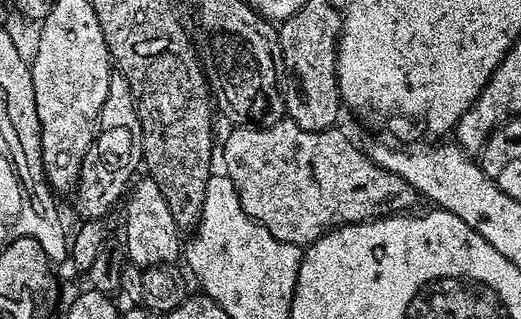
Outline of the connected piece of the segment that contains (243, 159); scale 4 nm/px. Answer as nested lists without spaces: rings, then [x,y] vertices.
[[[283,120],[272,124],[271,126],[255,126],[253,124],[238,124],[233,127],[234,131],[226,138],[226,143],[221,143],[220,158],[222,154],[222,162],[224,172],[232,180],[232,184],[238,193],[240,204],[244,208],[244,212],[248,212],[250,218],[261,224],[264,228],[268,228],[268,232],[272,232],[272,236],[276,236],[276,240],[280,240],[284,244],[296,244],[300,247],[308,247],[317,238],[324,236],[329,230],[333,230],[340,226],[349,226],[352,222],[368,222],[371,218],[381,218],[399,212],[409,211],[410,205],[416,199],[416,191],[413,186],[408,184],[408,180],[404,180],[400,176],[396,176],[392,172],[388,172],[384,168],[380,168],[380,164],[376,164],[370,159],[369,153],[365,149],[361,150],[341,128],[333,128],[324,131],[305,131],[298,127],[297,124],[289,120]]]

